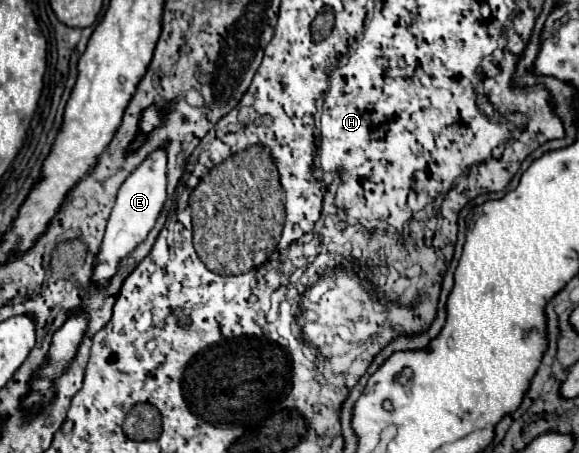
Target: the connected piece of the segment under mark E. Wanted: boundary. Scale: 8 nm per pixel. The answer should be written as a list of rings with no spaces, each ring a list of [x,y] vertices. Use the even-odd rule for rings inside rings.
[[[155,149],[129,175],[129,179],[125,179],[125,183],[119,189],[117,203],[115,203],[113,213],[111,213],[109,223],[107,223],[103,247],[101,247],[99,257],[97,257],[97,265],[95,265],[95,273],[93,273],[95,283],[107,285],[113,279],[113,275],[117,273],[119,261],[125,255],[129,255],[129,251],[133,251],[147,237],[147,233],[153,229],[153,225],[155,225],[155,221],[163,209],[163,203],[165,203],[165,195],[167,195],[165,189],[167,189],[167,151]]]

